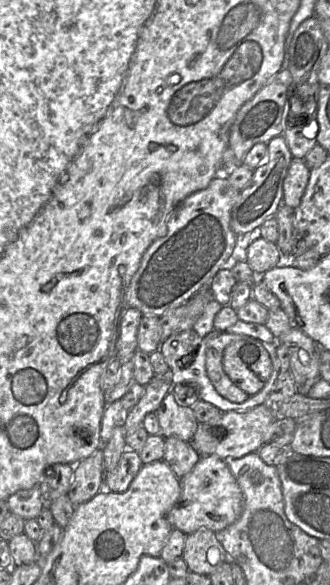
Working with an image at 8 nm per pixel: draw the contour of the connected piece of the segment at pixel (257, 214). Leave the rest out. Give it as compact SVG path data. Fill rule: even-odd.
M283 135L274 137L267 143L267 158L254 169L249 185L239 191L231 210L230 227L238 237L259 230L267 218L274 217L283 201L283 181L292 159Z

